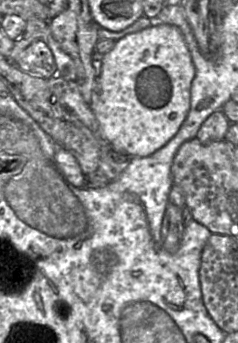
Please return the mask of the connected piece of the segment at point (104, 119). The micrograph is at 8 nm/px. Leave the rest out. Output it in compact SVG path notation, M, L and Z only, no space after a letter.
M158 24L151 25L143 30L127 34L116 41L114 48L104 54L102 71L96 78L95 91L92 96L90 108L99 124L99 137L103 143L109 143L115 150L126 153L131 157L147 157L162 148L178 132L187 117L191 101L191 84L195 77L195 66L191 54L180 29L175 25Z

